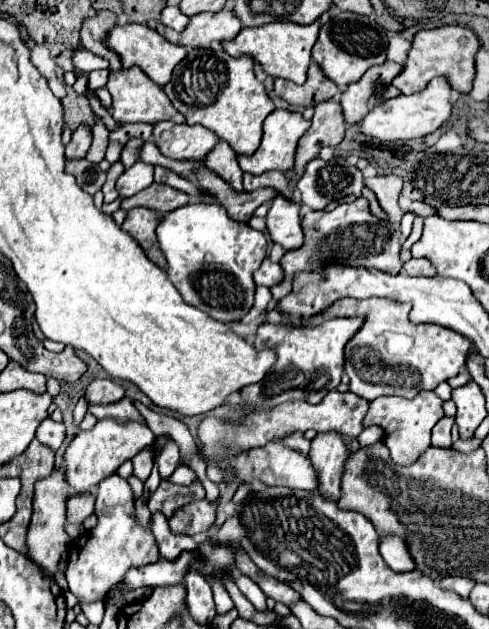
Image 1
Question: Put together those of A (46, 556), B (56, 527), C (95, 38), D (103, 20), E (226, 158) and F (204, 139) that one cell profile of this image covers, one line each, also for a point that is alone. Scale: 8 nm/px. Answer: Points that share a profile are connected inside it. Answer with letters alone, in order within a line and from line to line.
A B
C D
E
F

